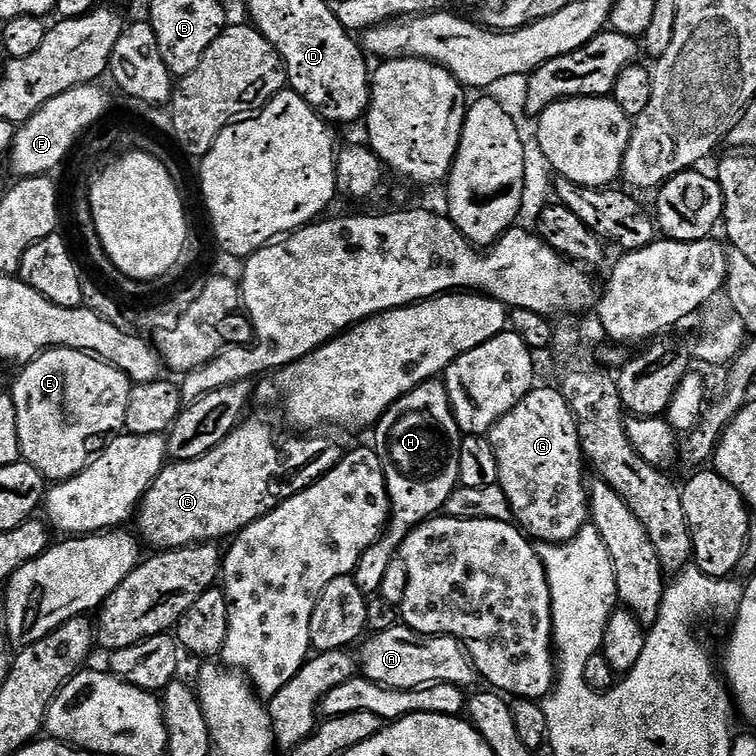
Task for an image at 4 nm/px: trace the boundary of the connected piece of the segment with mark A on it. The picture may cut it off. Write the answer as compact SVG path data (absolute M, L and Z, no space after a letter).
M397 626L375 633L368 639L363 641L364 649L358 652L358 664L363 679L384 688L422 688L429 684L469 686L468 684L477 683L476 667L473 666L468 651L454 638L423 636L412 628Z

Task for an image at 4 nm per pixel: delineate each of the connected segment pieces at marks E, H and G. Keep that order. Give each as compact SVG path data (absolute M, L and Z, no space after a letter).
M51 348L19 369L10 395L14 411L18 413L18 446L23 463L34 466L44 476L45 481L59 482L74 478L86 470L93 460L103 452L113 436L124 432L126 422L126 402L130 398L133 383L122 370L112 364L91 356L89 352L79 352L73 348Z
M443 379L422 382L398 398L398 402L387 408L383 418L374 425L375 432L374 447L386 474L390 519L383 536L364 551L362 558L358 558L358 566L351 574L365 598L379 593L386 569L392 560L397 559L405 538L416 529L416 525L443 513L444 503L460 482L458 450L462 433L452 413Z
M556 386L533 387L532 391L522 398L522 402L518 402L514 410L507 412L486 435L490 446L494 446L494 458L498 458L500 489L506 494L506 502L510 502L512 520L520 531L541 545L565 544L566 541L573 540L590 520L590 488L586 480L584 484L586 461L578 438L578 426L564 393Z

